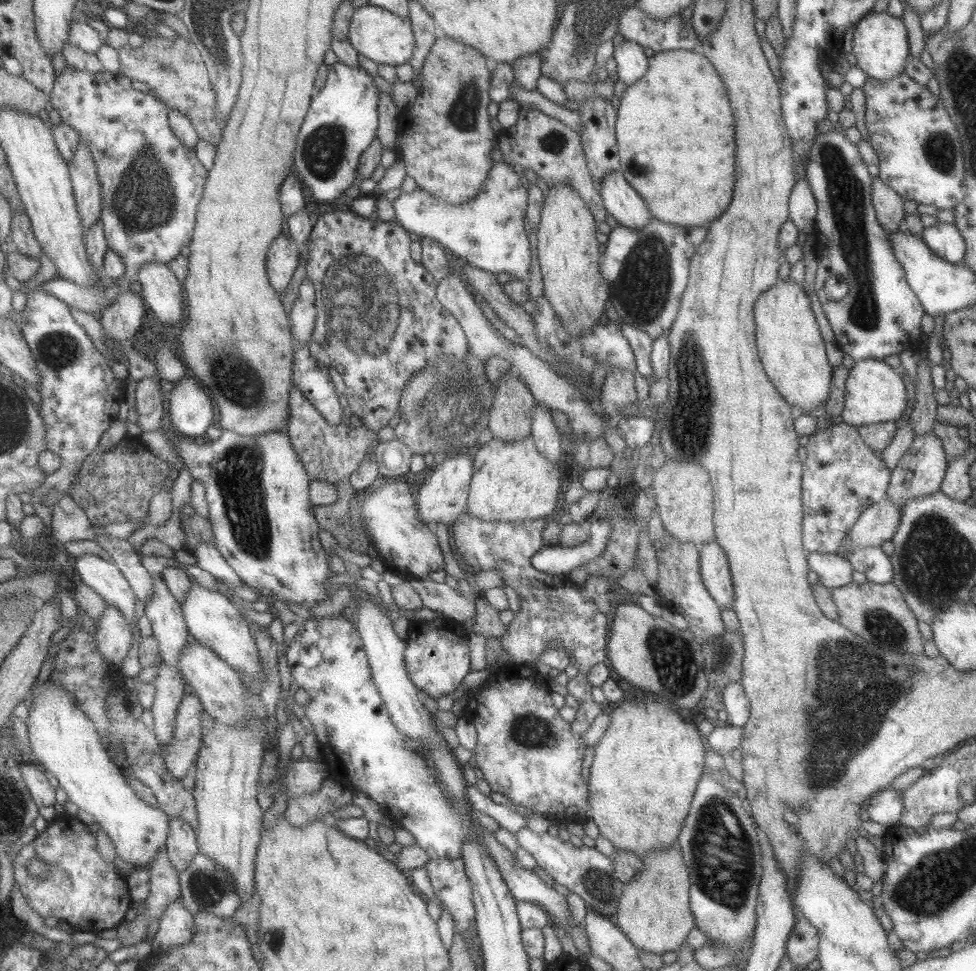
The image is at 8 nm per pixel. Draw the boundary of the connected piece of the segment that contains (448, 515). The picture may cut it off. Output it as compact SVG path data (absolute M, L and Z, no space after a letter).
M472 451L459 452L458 454L447 456L442 464L434 464L418 492L416 492L416 516L420 522L430 527L439 524L439 522L450 526L458 518L459 514L465 513L469 481L474 470L473 459Z

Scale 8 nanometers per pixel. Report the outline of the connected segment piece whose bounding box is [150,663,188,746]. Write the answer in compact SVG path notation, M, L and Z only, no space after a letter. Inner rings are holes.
M162 663L152 683L155 686L154 699L150 707L154 724L152 732L160 746L163 746L172 739L177 707L188 689L177 669Z

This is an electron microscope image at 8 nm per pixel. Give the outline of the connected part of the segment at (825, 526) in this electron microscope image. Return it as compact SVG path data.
M831 423L827 429L808 436L805 445L807 458L802 463L802 547L807 552L836 554L848 528L869 505L885 498L891 471L883 465L880 452L871 450L859 436L856 426L849 423Z

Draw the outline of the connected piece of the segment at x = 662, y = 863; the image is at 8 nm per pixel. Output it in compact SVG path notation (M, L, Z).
M674 844L661 851L651 851L641 858L641 864L643 869L635 875L635 879L623 884L612 916L615 926L638 952L657 955L679 952L694 925L688 907L689 873L683 865L679 846Z

